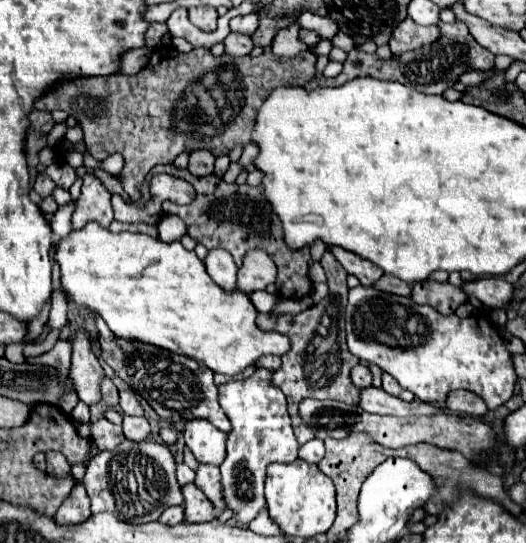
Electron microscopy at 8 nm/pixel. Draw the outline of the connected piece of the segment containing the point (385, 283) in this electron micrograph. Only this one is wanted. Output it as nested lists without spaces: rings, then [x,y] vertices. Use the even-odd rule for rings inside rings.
[[[387,274],[375,284],[375,288],[389,292],[389,294],[397,294],[397,296],[411,296],[411,284],[399,280],[395,276],[387,276]]]

